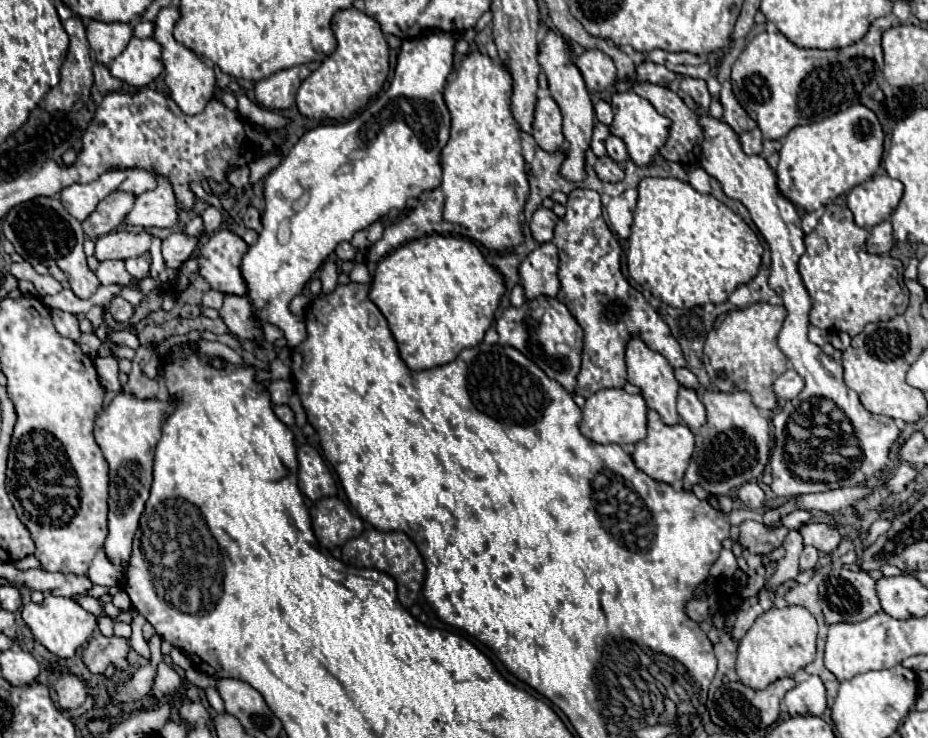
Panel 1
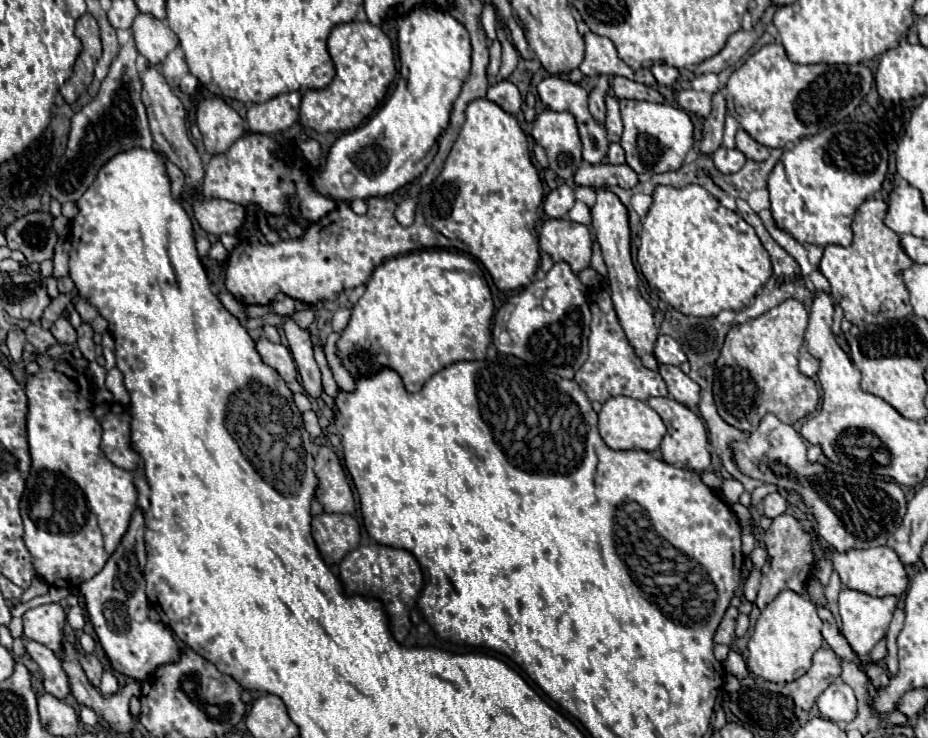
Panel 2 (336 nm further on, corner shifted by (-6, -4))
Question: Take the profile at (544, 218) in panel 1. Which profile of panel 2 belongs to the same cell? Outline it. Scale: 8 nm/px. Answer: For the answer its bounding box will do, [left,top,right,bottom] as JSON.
[544,183,574,219]

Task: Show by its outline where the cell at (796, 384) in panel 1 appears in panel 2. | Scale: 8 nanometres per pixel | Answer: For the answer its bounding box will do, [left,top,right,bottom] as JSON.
[798,347,818,377]

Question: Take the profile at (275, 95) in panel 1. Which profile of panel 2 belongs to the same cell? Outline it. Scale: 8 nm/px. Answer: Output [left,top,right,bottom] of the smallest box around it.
[246,91,300,133]

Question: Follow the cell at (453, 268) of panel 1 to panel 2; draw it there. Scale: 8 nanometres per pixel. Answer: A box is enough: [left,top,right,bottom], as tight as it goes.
[338,249,494,393]

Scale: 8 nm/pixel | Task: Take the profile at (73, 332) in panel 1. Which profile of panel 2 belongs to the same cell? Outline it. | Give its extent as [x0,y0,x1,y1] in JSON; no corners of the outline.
[50,317,76,343]

